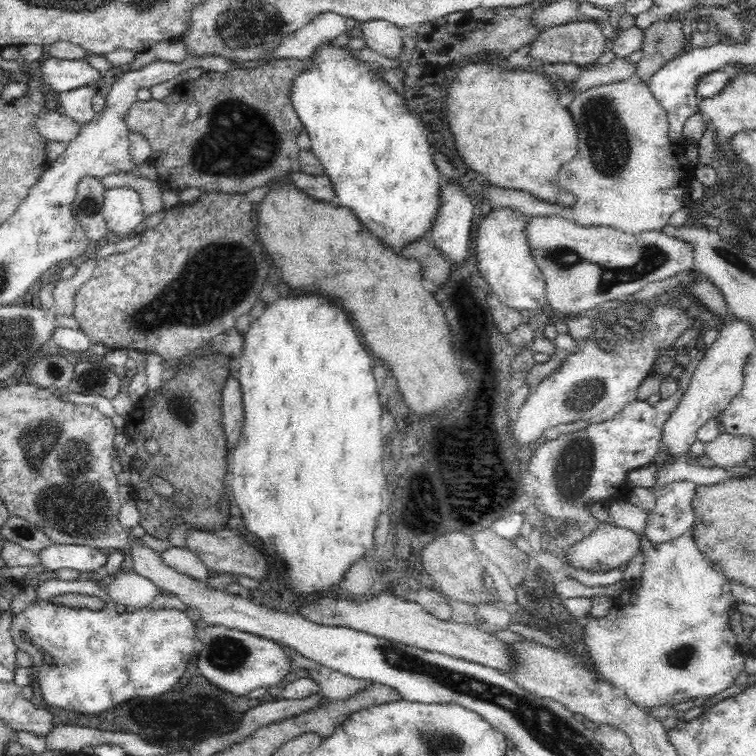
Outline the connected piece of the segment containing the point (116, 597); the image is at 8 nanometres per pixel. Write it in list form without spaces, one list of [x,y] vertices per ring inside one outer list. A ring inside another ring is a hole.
[[[133,570],[118,575],[106,592],[118,606],[136,608],[148,606],[162,593],[148,578]]]

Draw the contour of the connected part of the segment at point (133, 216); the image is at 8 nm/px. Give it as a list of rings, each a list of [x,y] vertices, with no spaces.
[[[110,188],[104,193],[103,217],[107,230],[116,236],[135,232],[145,218],[139,194],[130,188]]]

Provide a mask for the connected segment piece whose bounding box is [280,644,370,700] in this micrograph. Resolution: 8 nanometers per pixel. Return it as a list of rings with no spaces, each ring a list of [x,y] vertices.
[[[285,644],[280,645],[285,650],[289,662],[293,663],[293,669],[309,670],[309,678],[320,685],[321,694],[325,699],[346,700],[346,698],[354,696],[362,688],[370,684],[369,680],[360,680],[331,670],[326,666],[300,656],[300,654],[296,653],[296,650],[288,648]]]

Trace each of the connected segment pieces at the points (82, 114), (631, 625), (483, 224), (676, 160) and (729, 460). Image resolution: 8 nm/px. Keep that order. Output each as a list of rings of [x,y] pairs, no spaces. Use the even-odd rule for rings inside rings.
[[[88,85],[60,93],[60,106],[64,108],[65,116],[72,118],[75,124],[80,126],[91,122],[97,114],[92,109],[92,99],[96,91],[97,87]]]
[[[692,528],[682,537],[663,544],[652,543],[644,537],[640,545],[640,552],[644,555],[644,570],[638,580],[640,588],[626,594],[626,599],[620,600],[620,603],[613,604],[606,616],[599,619],[592,615],[586,617],[583,644],[590,653],[590,666],[616,688],[624,690],[626,697],[647,712],[649,708],[680,704],[702,696],[716,700],[732,692],[734,680],[745,669],[744,662],[748,656],[730,626],[728,608],[734,598],[729,580],[713,570],[700,553]]]
[[[494,207],[482,216],[476,235],[476,266],[480,276],[488,282],[492,293],[501,303],[510,308],[544,310],[547,304],[546,283],[542,271],[538,270],[528,248],[528,239],[524,236],[528,215],[523,215],[510,207]]]
[[[634,74],[628,80],[597,85],[576,94],[567,110],[578,131],[578,152],[560,168],[556,182],[576,199],[570,210],[577,225],[612,227],[631,235],[662,231],[676,210],[691,206],[691,182],[695,179],[696,165],[685,157],[683,145],[669,140],[668,114],[656,101],[649,82]]]
[[[721,432],[712,442],[705,443],[705,456],[715,467],[729,469],[752,460],[755,448],[749,436]]]

